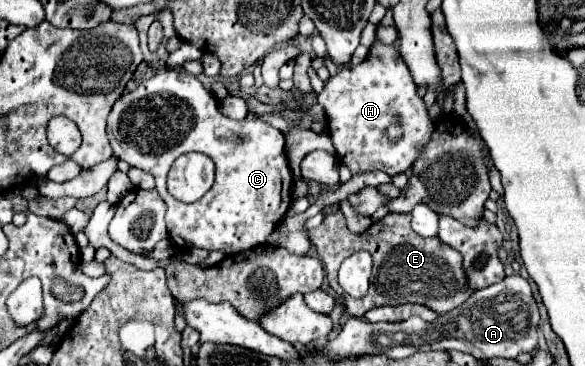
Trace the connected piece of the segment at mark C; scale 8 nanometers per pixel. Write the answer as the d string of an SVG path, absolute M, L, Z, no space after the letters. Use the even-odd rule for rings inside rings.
M164 69L152 79L140 83L140 93L122 93L114 103L108 117L108 137L114 155L132 167L144 169L156 177L156 191L166 203L166 225L170 239L180 251L200 247L208 251L222 251L234 255L236 251L246 251L266 243L266 237L280 223L292 201L292 171L284 155L284 135L262 119L256 121L232 121L224 117L218 109L218 99L204 89L204 85L190 73L178 73L174 69ZM188 151L202 151L216 163L216 181L212 189L194 203L182 203L168 195L166 175L172 163Z

